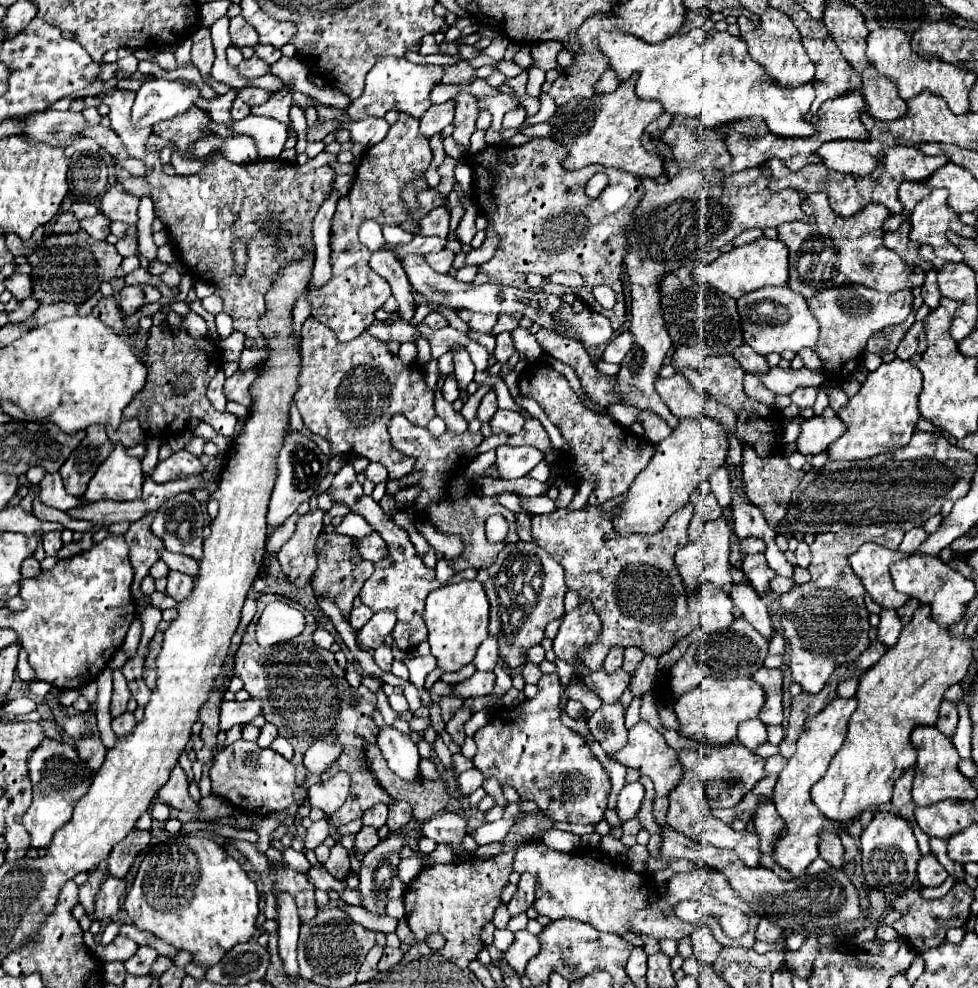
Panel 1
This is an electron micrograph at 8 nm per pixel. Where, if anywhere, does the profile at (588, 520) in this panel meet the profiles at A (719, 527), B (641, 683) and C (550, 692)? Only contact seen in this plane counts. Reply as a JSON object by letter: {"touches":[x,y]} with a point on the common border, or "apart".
{"A":{"touches":[677,569]},"B":{"touches":[651,654]},"C":"apart"}

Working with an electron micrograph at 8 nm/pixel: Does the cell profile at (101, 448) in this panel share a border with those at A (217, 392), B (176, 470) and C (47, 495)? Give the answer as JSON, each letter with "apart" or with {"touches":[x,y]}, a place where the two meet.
{"A":"apart","B":"apart","C":{"touches":[65,489]}}

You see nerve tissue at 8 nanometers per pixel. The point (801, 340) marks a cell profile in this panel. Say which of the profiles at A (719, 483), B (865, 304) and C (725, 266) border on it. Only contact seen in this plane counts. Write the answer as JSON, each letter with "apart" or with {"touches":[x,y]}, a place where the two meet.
{"A":"apart","B":{"touches":[815,320]},"C":{"touches":[762,288]}}

